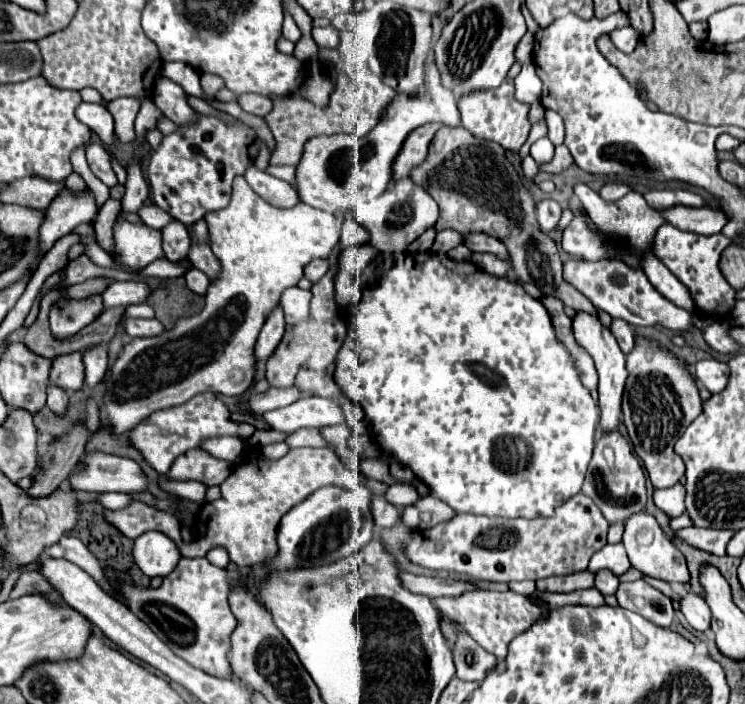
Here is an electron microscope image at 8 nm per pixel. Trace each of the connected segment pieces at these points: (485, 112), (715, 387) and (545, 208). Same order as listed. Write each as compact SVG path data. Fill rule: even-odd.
M505 82L495 90L487 92L473 92L469 96L463 96L459 100L459 112L461 112L461 124L475 136L483 140L491 140L501 144L509 152L519 152L519 148L529 138L529 120L525 120L525 112L529 112L529 106L515 100L515 86L513 82Z
M713 358L701 360L695 366L695 376L711 394L717 394L729 382L729 366L725 362L717 362Z
M543 200L537 204L537 224L541 228L541 232L551 232L561 216L561 208L557 202L553 200Z

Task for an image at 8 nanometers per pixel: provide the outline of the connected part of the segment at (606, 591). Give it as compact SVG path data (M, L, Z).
M601 570L597 572L597 578L595 578L595 588L603 594L603 596L611 596L617 592L617 586L619 586L619 578L615 578L609 570Z

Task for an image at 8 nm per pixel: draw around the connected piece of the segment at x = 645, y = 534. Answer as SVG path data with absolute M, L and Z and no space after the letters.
M639 512L637 516L631 516L625 522L625 534L623 534L623 546L627 550L627 556L631 560L631 566L643 572L645 576L659 578L665 582L679 582L687 584L689 582L689 570L685 564L685 556L679 552L679 548L665 536L665 532L659 528L657 520L651 514Z

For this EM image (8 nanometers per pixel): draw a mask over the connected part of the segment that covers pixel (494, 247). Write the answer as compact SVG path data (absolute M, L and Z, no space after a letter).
M469 232L465 234L465 246L471 252L489 252L495 254L499 260L509 260L509 252L505 248L505 244L501 244L501 240L483 234L483 232Z

